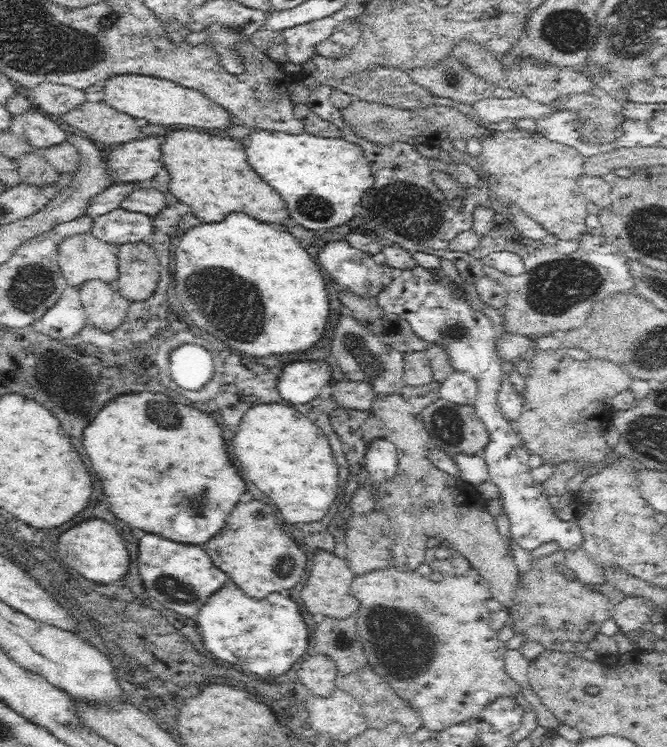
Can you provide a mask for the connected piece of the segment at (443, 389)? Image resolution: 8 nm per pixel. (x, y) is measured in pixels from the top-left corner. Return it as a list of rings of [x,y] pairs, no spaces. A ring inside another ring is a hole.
[[[454,368],[440,383],[438,397],[444,400],[473,406],[479,394],[478,380],[466,370]]]

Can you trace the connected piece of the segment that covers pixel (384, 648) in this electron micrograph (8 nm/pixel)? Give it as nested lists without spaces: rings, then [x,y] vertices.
[[[386,567],[364,575],[354,576],[351,585],[351,595],[358,601],[358,608],[355,614],[356,634],[361,644],[366,664],[380,677],[382,682],[385,682],[394,690],[394,694],[398,698],[408,702],[408,706],[412,706],[418,712],[420,722],[422,722],[424,728],[430,731],[442,731],[454,723],[480,714],[486,704],[494,702],[498,696],[508,695],[512,697],[517,691],[517,686],[512,682],[512,679],[505,675],[503,669],[503,654],[507,651],[507,641],[500,639],[500,631],[495,632],[489,627],[490,612],[486,604],[492,597],[490,584],[478,570],[470,567],[468,572],[463,575],[445,575],[441,582],[433,582],[415,571],[399,572],[391,567]]]

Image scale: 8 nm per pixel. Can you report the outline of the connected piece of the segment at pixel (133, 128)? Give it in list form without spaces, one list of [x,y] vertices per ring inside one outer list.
[[[86,98],[82,104],[78,104],[72,110],[62,113],[58,116],[60,124],[65,125],[69,129],[79,131],[81,134],[89,137],[98,145],[104,144],[118,144],[132,139],[139,139],[144,136],[139,128],[134,123],[134,117],[126,112],[110,107],[106,102],[89,102]]]

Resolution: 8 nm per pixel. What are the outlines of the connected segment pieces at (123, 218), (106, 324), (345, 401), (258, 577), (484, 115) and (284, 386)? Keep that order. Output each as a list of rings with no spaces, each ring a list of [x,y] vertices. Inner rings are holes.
[[[119,206],[110,212],[91,218],[89,229],[96,239],[117,245],[146,240],[152,234],[149,215],[144,212],[129,211]]]
[[[94,277],[85,280],[81,285],[78,285],[79,299],[84,305],[86,311],[87,320],[94,324],[94,326],[101,328],[102,330],[114,330],[120,324],[119,322],[124,318],[127,311],[129,299],[122,296],[115,285]]]
[[[338,380],[330,385],[332,387],[330,398],[336,406],[370,411],[372,399],[376,397],[376,394],[366,382]]]
[[[260,500],[238,502],[228,514],[220,532],[202,546],[208,552],[208,556],[212,556],[212,562],[226,576],[230,576],[238,588],[242,588],[248,596],[254,598],[266,596],[268,592],[278,592],[282,588],[292,588],[300,578],[302,566],[306,564],[306,558],[300,552],[300,548],[278,524],[272,506]],[[280,564],[284,564],[282,568],[288,570],[280,572]]]
[[[512,93],[511,97],[492,95],[490,98],[479,100],[473,107],[479,115],[475,120],[482,122],[476,123],[484,127],[485,124],[500,123],[509,119],[535,119],[547,112],[554,112],[545,104],[528,100],[516,93]]]
[[[292,360],[280,364],[276,390],[280,398],[292,404],[304,404],[318,397],[320,389],[330,383],[330,366],[322,362]]]

